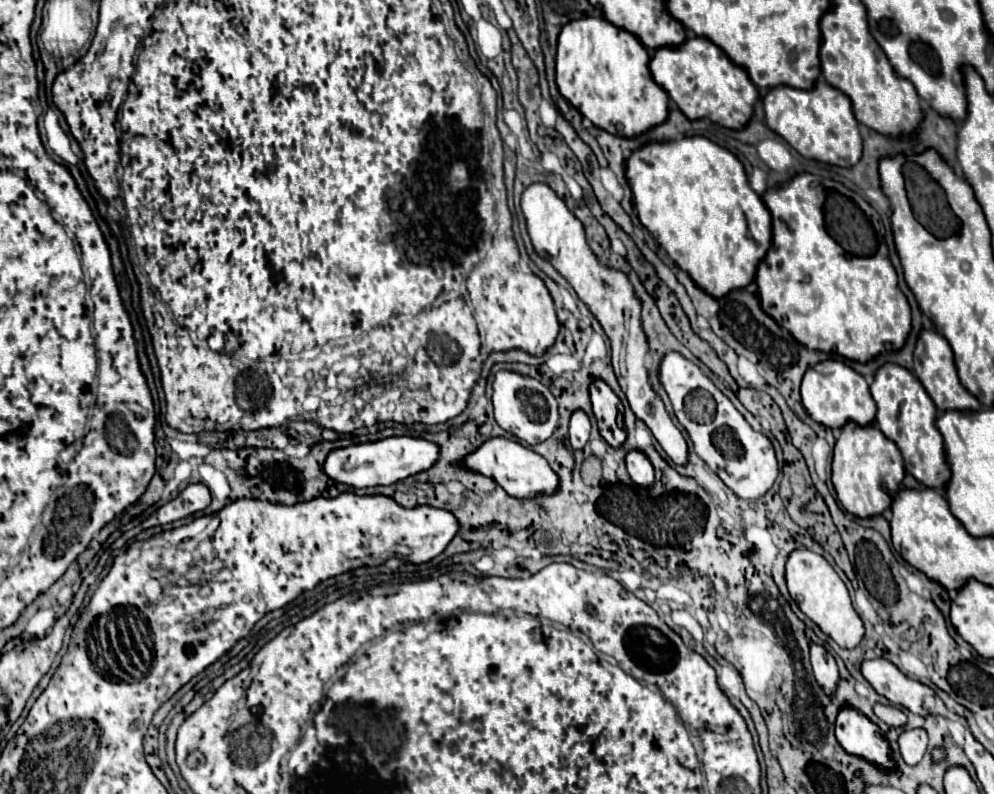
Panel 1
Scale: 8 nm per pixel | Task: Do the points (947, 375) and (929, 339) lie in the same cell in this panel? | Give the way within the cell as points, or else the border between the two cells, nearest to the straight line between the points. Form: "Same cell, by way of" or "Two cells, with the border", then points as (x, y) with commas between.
Same cell, by way of (940, 364)

